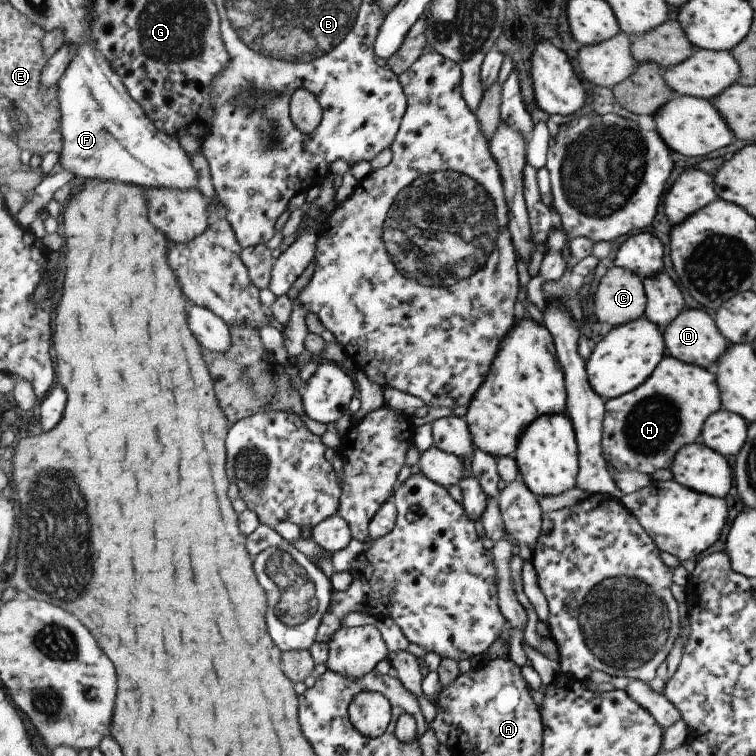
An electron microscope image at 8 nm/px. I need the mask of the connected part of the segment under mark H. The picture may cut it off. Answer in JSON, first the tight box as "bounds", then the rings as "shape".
{"bounds":[602,357,719,475],"shape":[[[665,357],[661,366],[643,385],[616,399],[606,402],[602,447],[605,460],[618,471],[639,471],[648,475],[659,469],[668,469],[675,454],[697,438],[707,416],[719,410],[719,395],[713,376],[707,369],[681,362],[680,359]]]}

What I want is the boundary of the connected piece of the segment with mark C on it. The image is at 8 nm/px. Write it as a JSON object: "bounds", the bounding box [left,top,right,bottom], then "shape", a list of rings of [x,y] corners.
{"bounds":[594,266,648,327],"shape":[[[613,266],[599,283],[594,314],[599,322],[618,327],[645,314],[648,292],[644,279],[633,271]]]}

